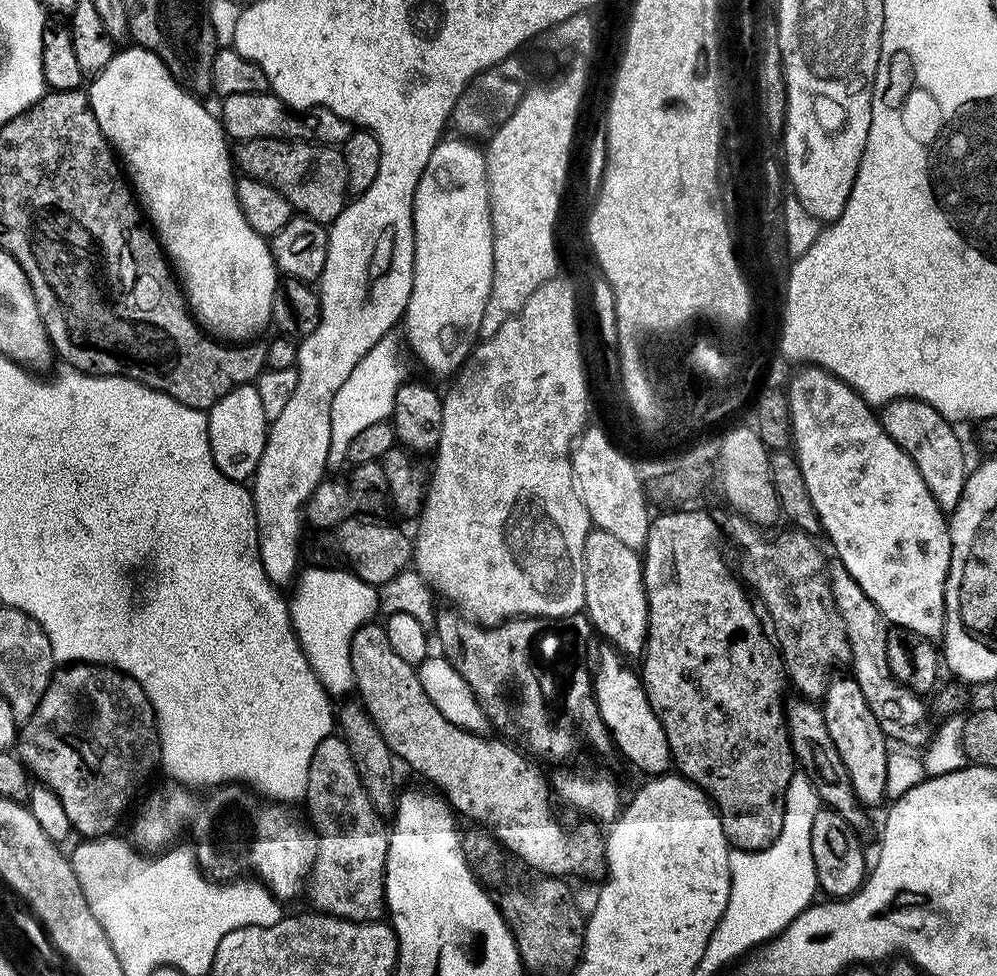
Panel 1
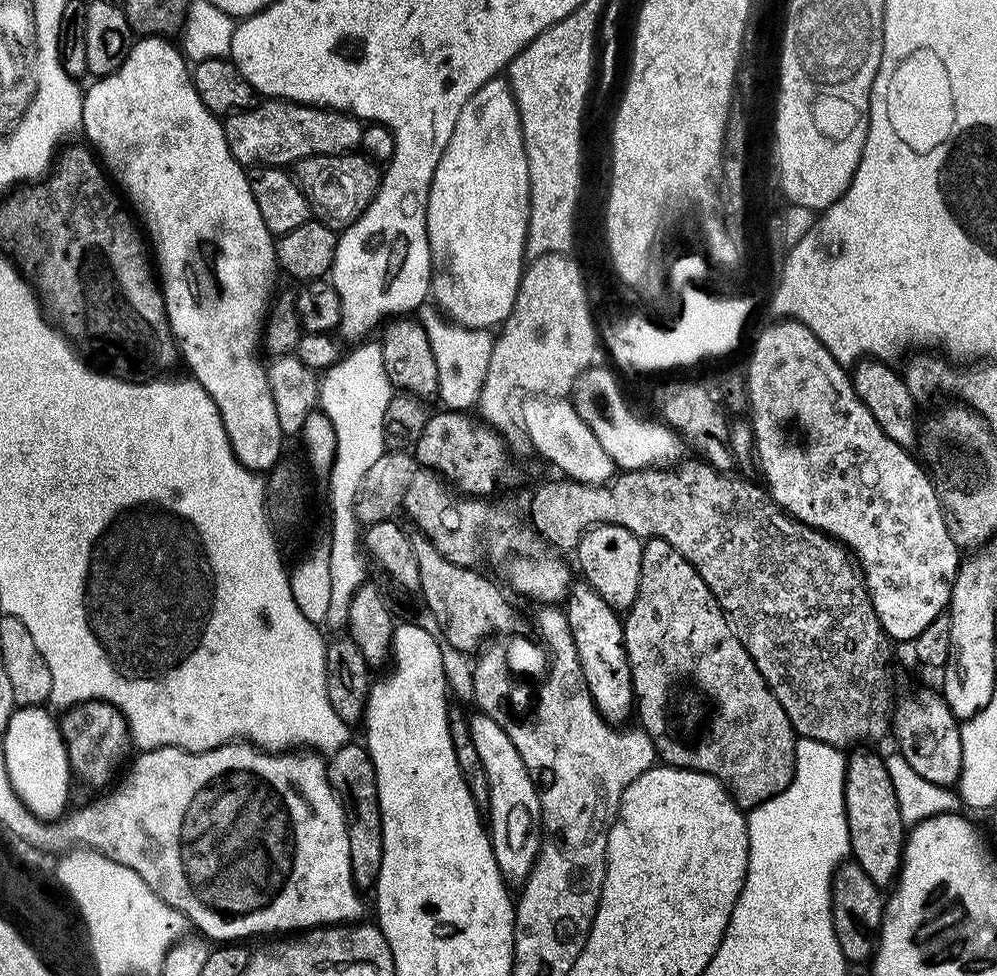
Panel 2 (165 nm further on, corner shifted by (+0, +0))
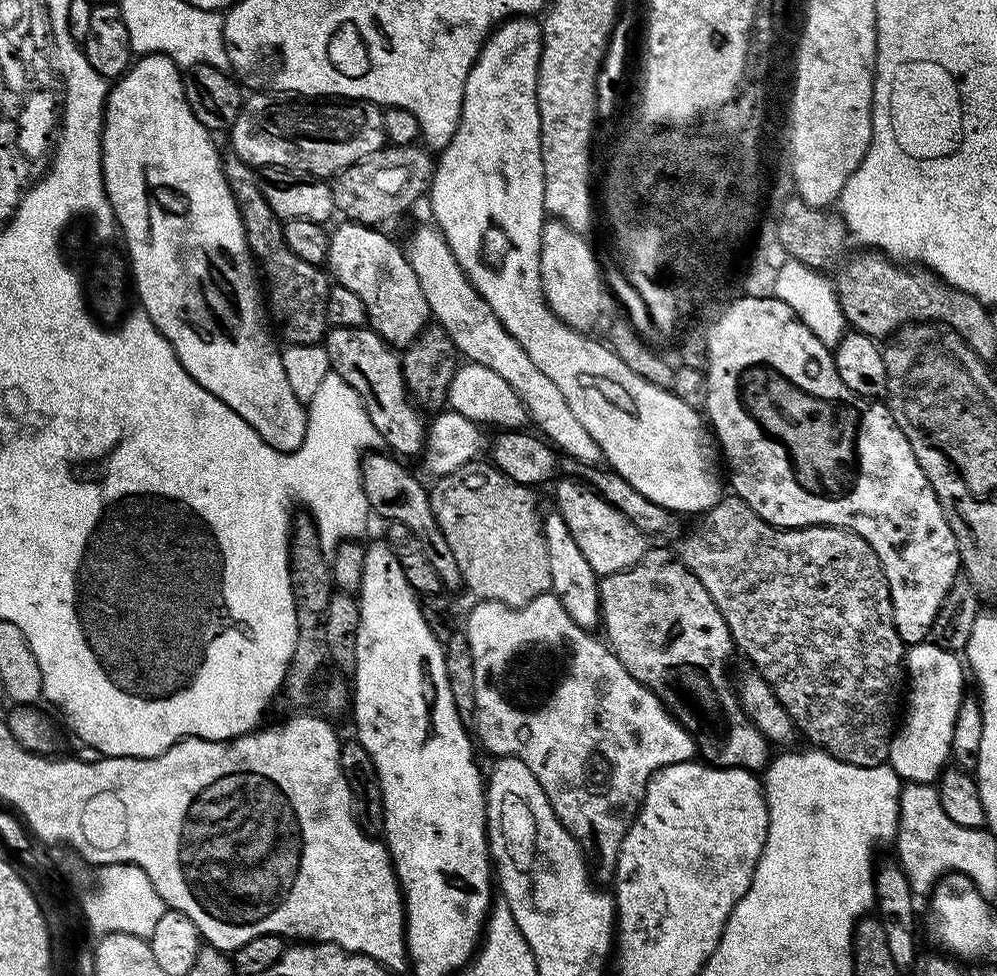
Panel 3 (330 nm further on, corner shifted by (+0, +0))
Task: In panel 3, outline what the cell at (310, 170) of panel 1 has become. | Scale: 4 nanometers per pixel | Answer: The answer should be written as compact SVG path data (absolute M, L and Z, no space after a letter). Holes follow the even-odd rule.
M411 144L397 148L385 146L359 164L336 173L331 181L334 206L345 221L353 224L384 226L387 220L400 216L420 195L432 187L433 157L423 147Z

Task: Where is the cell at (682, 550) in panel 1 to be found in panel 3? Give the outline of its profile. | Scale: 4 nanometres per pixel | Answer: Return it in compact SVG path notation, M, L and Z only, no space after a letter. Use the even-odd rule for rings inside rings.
M649 547L642 559L634 566L622 570L618 574L600 577L600 614L602 632L605 632L603 635L606 637L606 643L618 658L618 662L622 662L622 666L626 666L626 670L630 670L630 674L634 678L638 678L638 682L642 682L642 686L651 690L663 702L668 713L696 739L696 750L702 757L703 763L710 764L713 768L744 768L748 772L756 772L769 763L770 751L768 752L768 748L770 749L770 741L748 719L744 707L740 705L740 697L734 687L734 680L728 677L728 663L732 660L734 645L730 630L726 626L726 618L722 618L718 606L714 606L714 598L710 598L710 594L706 594L706 586L702 586L702 582L698 582L698 578L694 578L691 570L669 549L668 552L664 548Z

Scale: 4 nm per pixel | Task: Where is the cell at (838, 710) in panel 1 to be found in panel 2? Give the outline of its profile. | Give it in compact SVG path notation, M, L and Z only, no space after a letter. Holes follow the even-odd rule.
M860 746L849 751L846 756L846 767L844 770L844 801L846 802L846 826L848 827L848 846L851 859L862 870L874 886L882 890L888 890L895 885L899 874L900 865L904 862L904 841L906 839L906 823L899 813L898 798L894 794L894 785L887 773L885 757L871 752L868 746Z

